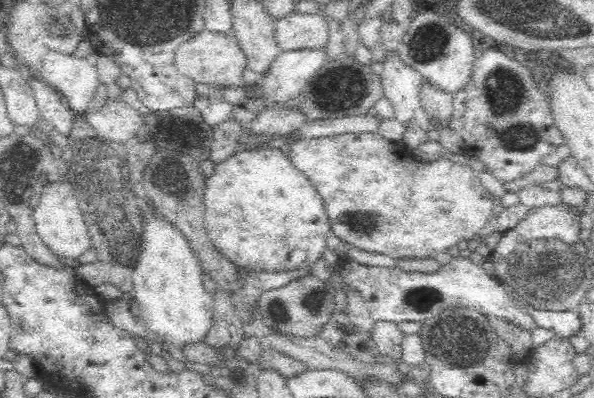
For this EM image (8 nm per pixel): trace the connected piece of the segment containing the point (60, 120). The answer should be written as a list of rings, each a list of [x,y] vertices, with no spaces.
[[[37,77],[28,83],[33,88],[42,123],[54,126],[58,134],[68,137],[74,130],[75,124],[78,124],[77,114],[69,109],[58,92],[45,85]]]

